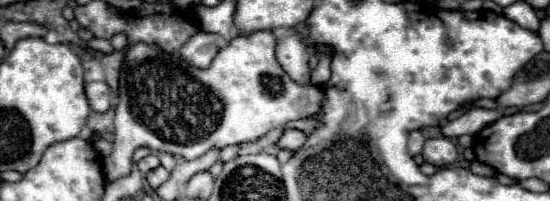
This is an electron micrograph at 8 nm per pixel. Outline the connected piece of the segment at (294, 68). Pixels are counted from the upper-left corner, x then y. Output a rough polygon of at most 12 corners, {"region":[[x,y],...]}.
{"region":[[299,32],[279,38],[277,60],[297,82],[311,82],[309,54]]}

